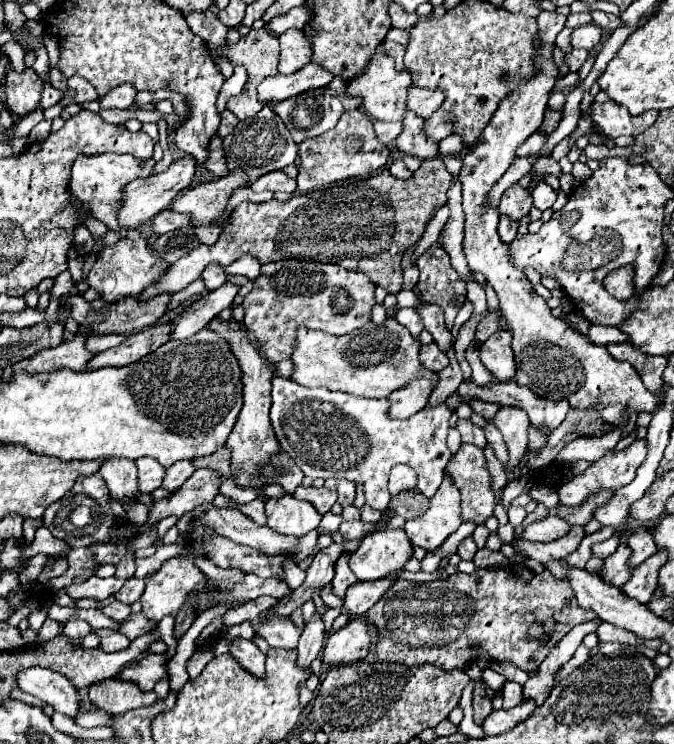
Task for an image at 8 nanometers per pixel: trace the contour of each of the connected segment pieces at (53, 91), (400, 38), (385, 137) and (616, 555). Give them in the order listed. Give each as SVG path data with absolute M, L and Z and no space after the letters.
M43 83L43 92L41 95L39 107L47 109L57 104L63 95L64 91L54 88L50 83Z
M391 27L387 33L386 39L406 47L410 39L409 31Z
M373 120L373 128L375 128L377 138L379 138L383 144L393 142L393 140L403 132L401 122L379 122L379 120Z
M619 544L619 548L603 562L603 568L601 568L599 576L605 582L621 588L631 576L631 568L627 568L627 558L629 556L631 556L629 546L627 544Z

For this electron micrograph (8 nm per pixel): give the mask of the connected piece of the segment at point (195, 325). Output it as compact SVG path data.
M225 282L221 288L207 292L203 298L189 304L189 308L183 308L181 312L177 312L171 338L185 340L185 338L193 336L197 330L205 328L213 316L217 316L221 310L225 310L233 304L233 298L237 296L239 288L241 286L237 286L237 284Z

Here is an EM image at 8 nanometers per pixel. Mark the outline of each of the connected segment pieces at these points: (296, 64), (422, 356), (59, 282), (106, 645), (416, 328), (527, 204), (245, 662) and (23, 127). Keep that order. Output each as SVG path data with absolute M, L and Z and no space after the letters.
M291 28L279 36L281 42L281 58L279 58L279 74L293 74L309 64L309 40L297 28Z
M435 342L427 344L427 346L421 346L421 352L419 352L419 360L425 368L429 368L431 372L441 372L447 364L449 364L449 358L437 348Z
M61 272L55 282L53 282L53 288L49 290L51 298L57 298L57 300L63 300L65 296L69 296L73 290L73 280L71 280L71 274L69 272Z
M109 629L93 630L93 632L100 639L99 648L103 648L105 652L117 652L117 650L123 650L131 644L131 640L127 636L123 636L121 632L113 632Z
M401 308L401 310L397 310L395 320L397 320L399 324L403 324L403 326L411 332L413 338L419 338L419 334L423 332L423 324L421 324L421 318L419 318L419 314L415 312L415 308Z
M513 184L505 190L499 210L501 210L501 214L507 214L507 216L513 216L513 220L519 220L525 214L529 214L531 206L533 206L533 198L531 198L529 190L519 184Z
M233 640L229 644L229 654L251 674L263 678L265 676L265 654L251 640Z
M36 109L31 112L24 118L20 120L20 122L15 126L15 133L13 136L8 137L3 142L9 142L9 140L14 138L20 138L24 136L28 136L30 131L41 121L44 119L43 109Z

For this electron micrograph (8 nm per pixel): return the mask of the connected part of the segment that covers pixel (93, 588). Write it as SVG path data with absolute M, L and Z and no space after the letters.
M91 576L89 580L81 582L81 584L71 584L67 586L67 594L75 600L79 598L93 598L93 600L105 600L111 594L117 594L121 590L121 586L125 584L125 580L121 578L99 578L99 576Z

